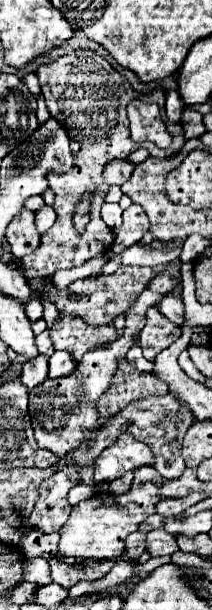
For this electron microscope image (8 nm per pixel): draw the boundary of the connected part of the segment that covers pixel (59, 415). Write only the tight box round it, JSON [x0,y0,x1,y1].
[29,266,179,456]

